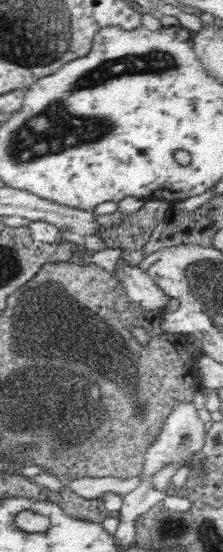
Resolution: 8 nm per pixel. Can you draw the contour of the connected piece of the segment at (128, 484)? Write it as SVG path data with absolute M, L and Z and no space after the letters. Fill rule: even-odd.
M134 475L134 478L80 478L76 482L70 482L70 486L87 499L98 498L106 494L126 495L131 493L141 481L141 475Z

